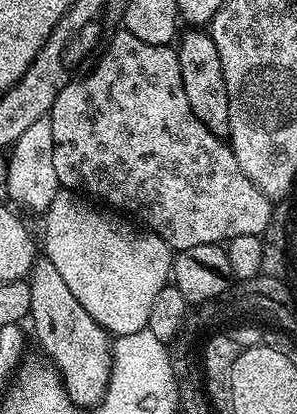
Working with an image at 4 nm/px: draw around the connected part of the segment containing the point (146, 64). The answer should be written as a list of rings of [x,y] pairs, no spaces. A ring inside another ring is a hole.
[[[120,31],[109,41],[109,46],[105,50],[100,50],[101,58],[97,61],[97,66],[86,75],[82,81],[70,80],[69,84],[59,91],[55,103],[51,107],[48,117],[51,119],[51,135],[55,135],[55,175],[58,186],[65,191],[76,191],[81,195],[88,195],[98,202],[106,201],[110,205],[108,208],[113,211],[120,211],[130,218],[136,219],[148,232],[159,235],[163,243],[167,243],[169,248],[180,251],[187,247],[203,247],[204,245],[221,245],[239,235],[255,235],[261,237],[265,228],[269,225],[269,220],[273,218],[274,202],[247,175],[243,175],[243,167],[239,167],[239,159],[235,159],[232,145],[226,143],[222,138],[215,136],[199,119],[195,119],[195,111],[191,111],[191,103],[187,103],[187,95],[183,91],[183,75],[179,75],[179,59],[176,48],[169,45],[152,45],[143,43],[143,39],[135,39],[128,31]]]

